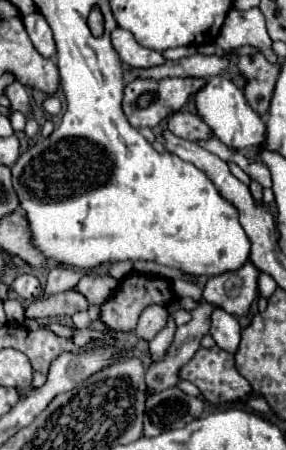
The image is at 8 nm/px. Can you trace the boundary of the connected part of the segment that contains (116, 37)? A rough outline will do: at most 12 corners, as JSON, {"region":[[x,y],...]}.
{"region":[[117,27],[111,41],[127,67],[163,65],[159,51],[147,49]]}

